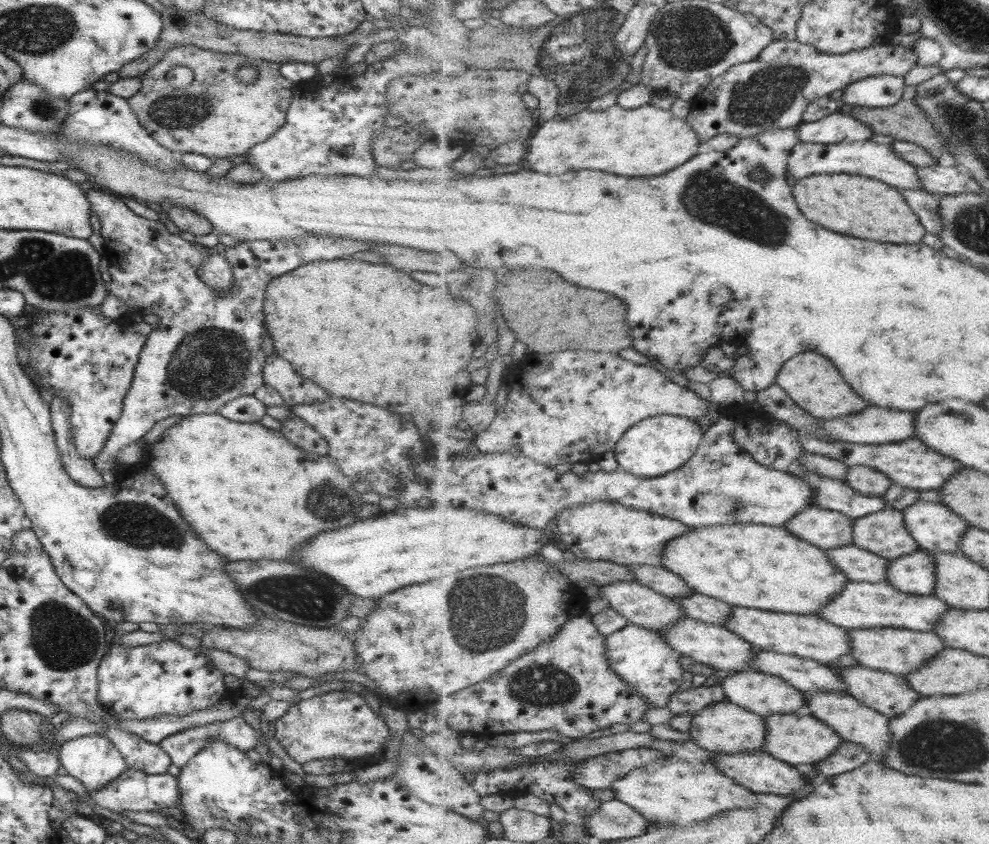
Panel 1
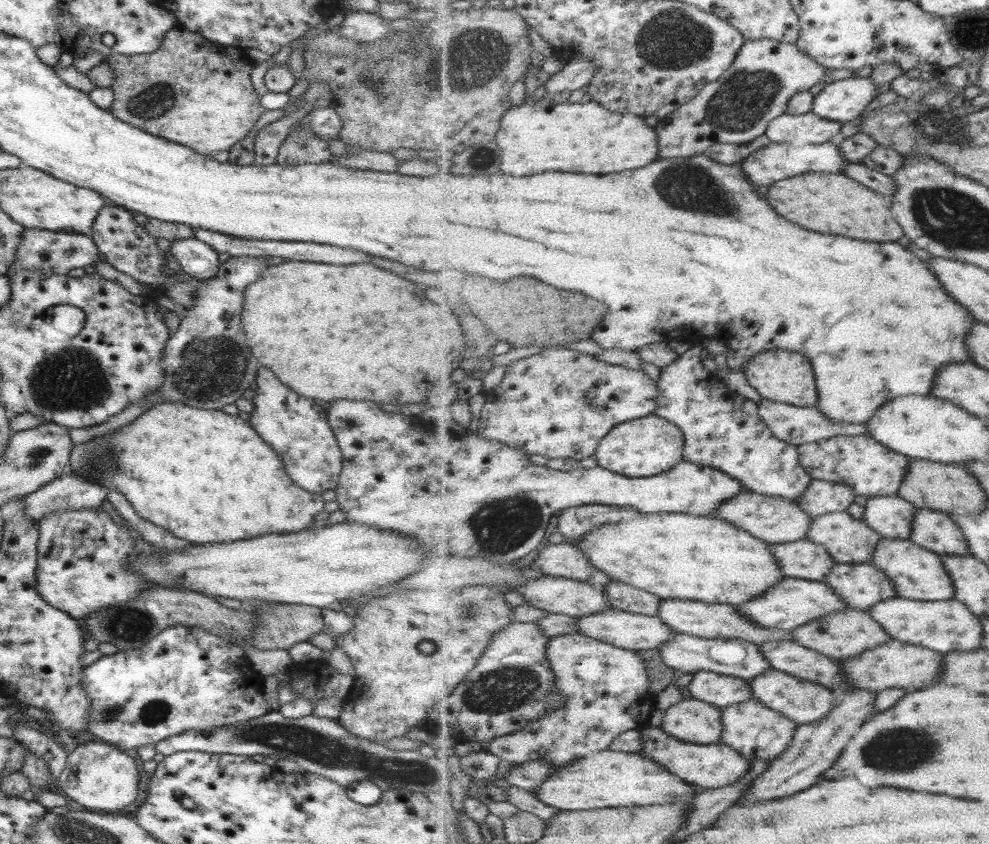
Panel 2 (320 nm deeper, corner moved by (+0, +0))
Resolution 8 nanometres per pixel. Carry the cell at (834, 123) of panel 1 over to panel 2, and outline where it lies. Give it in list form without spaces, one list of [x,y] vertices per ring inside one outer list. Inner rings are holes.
[[[785,113],[769,123],[766,135],[772,142],[802,147],[807,144],[825,144],[826,142],[840,143],[843,122],[829,120],[815,114],[794,115]]]

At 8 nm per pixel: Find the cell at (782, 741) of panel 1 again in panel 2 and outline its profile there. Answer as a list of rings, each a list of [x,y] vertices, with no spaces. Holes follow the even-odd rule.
[[[755,698],[730,704],[721,709],[724,724],[721,742],[728,744],[731,748],[736,748],[743,756],[752,761],[771,761],[779,755],[783,755],[788,746],[792,744],[796,728],[799,726],[797,721],[791,720],[772,708],[767,708]]]

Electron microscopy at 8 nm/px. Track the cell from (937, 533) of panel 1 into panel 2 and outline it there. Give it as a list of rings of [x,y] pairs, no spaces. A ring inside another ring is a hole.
[[[898,495],[871,497],[865,503],[865,523],[883,537],[911,540],[917,506]]]

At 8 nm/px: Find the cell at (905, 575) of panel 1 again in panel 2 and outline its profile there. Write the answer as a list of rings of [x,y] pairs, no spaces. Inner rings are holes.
[[[873,563],[837,564],[822,580],[857,610],[869,610],[874,604],[898,596],[894,582]]]

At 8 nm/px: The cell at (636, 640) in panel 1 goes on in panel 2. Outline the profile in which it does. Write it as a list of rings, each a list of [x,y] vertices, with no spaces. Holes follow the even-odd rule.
[[[582,633],[553,637],[553,640],[549,640],[547,644],[547,651],[546,658],[556,672],[556,692],[560,692],[566,698],[564,705],[540,716],[513,735],[490,740],[485,745],[489,753],[508,763],[520,764],[529,760],[546,760],[562,766],[591,753],[609,749],[612,740],[621,733],[648,724],[651,712],[656,708],[656,695],[649,692],[649,674],[643,658],[637,651],[619,648]]]

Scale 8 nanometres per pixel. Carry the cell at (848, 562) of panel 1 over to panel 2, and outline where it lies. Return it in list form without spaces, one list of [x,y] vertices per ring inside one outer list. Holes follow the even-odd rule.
[[[808,539],[787,544],[771,543],[770,548],[788,578],[823,580],[833,572],[833,566],[839,564],[823,545]]]

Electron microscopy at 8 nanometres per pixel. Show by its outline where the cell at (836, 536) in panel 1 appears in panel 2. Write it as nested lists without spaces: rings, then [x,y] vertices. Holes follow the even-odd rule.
[[[741,491],[737,496],[725,500],[725,504],[721,504],[721,508],[717,510],[716,516],[769,544],[787,544],[797,540],[807,540],[815,517],[805,513],[798,502],[751,491]]]

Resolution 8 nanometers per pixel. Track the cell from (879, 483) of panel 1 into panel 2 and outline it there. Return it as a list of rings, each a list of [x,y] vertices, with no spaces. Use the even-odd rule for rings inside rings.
[[[817,479],[812,480],[804,494],[795,502],[798,502],[805,513],[813,516],[847,511],[849,506],[853,506],[857,496],[854,488],[846,484]]]

